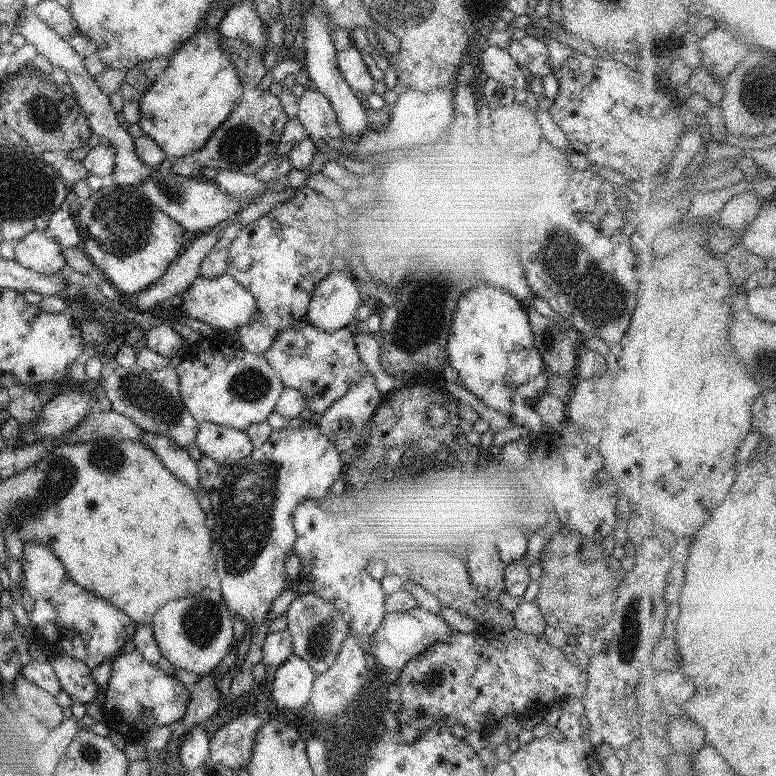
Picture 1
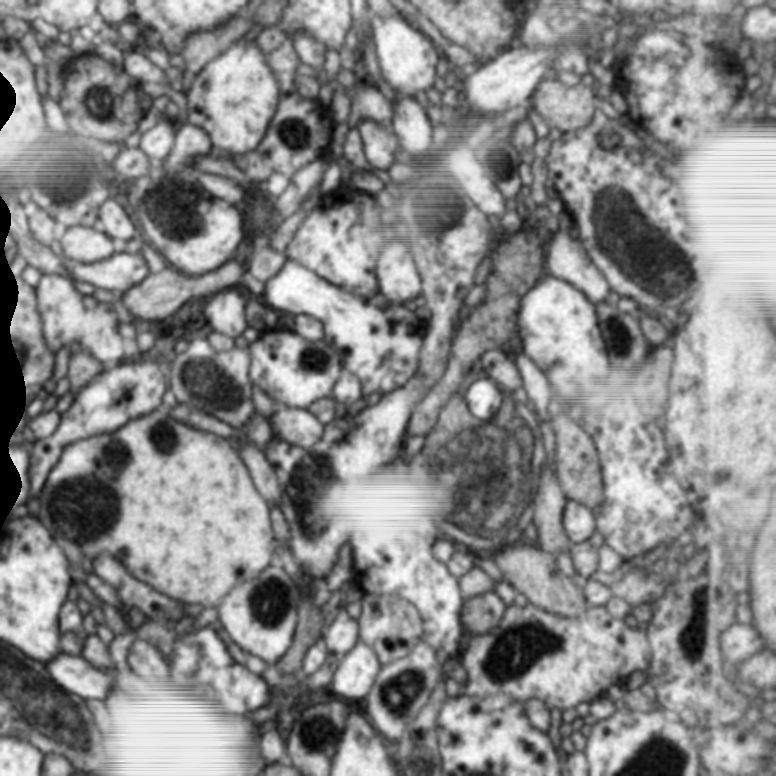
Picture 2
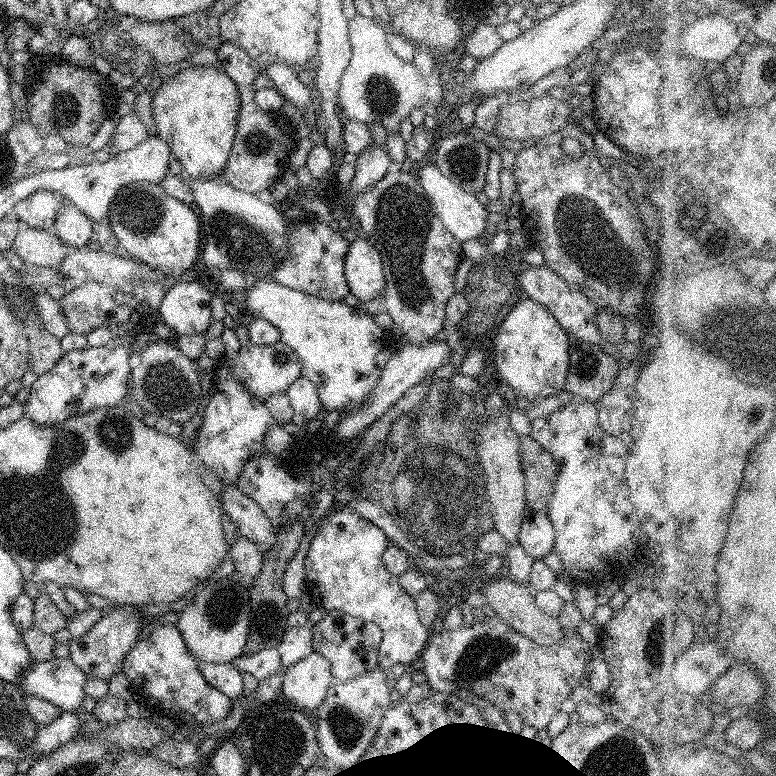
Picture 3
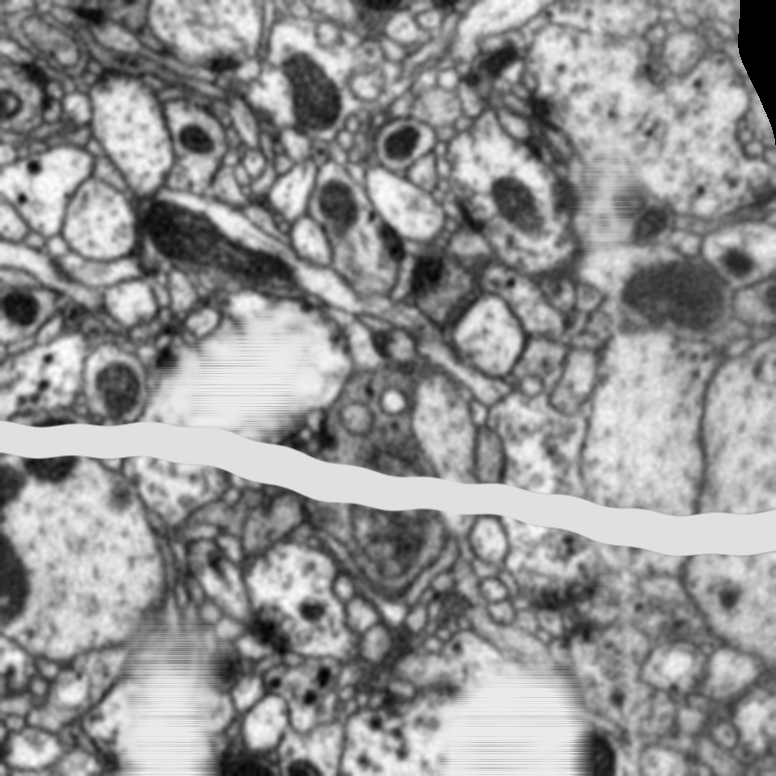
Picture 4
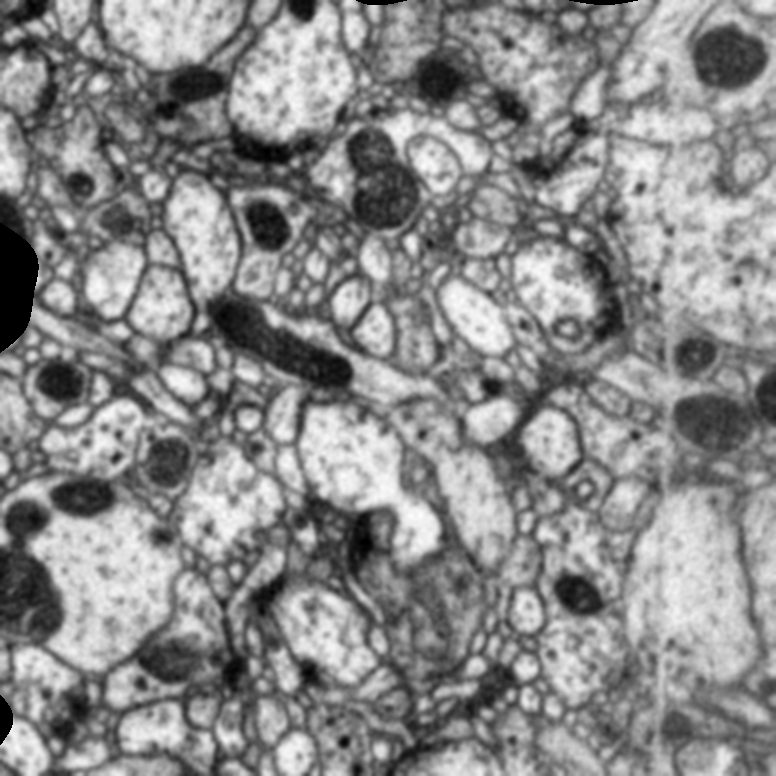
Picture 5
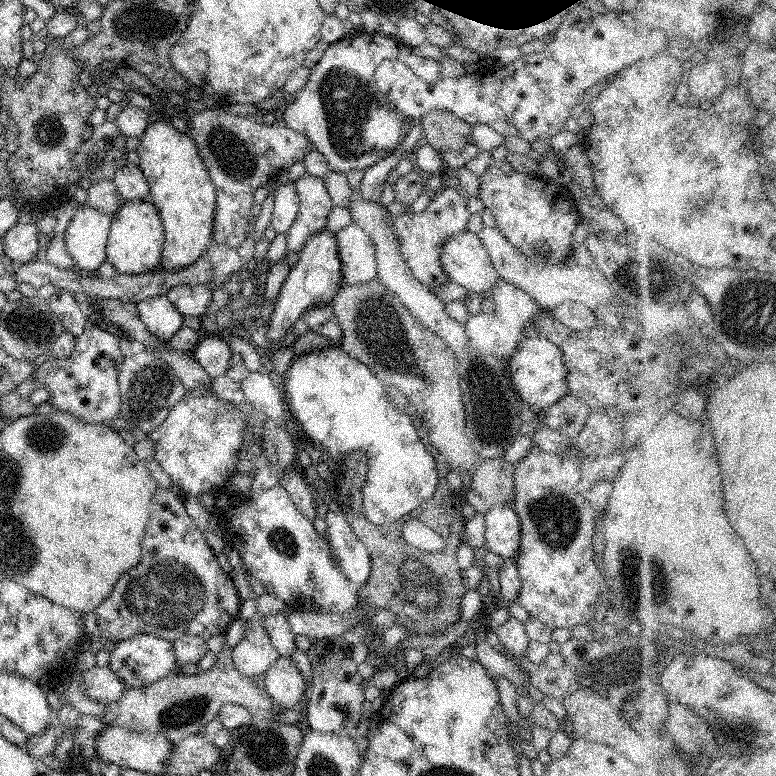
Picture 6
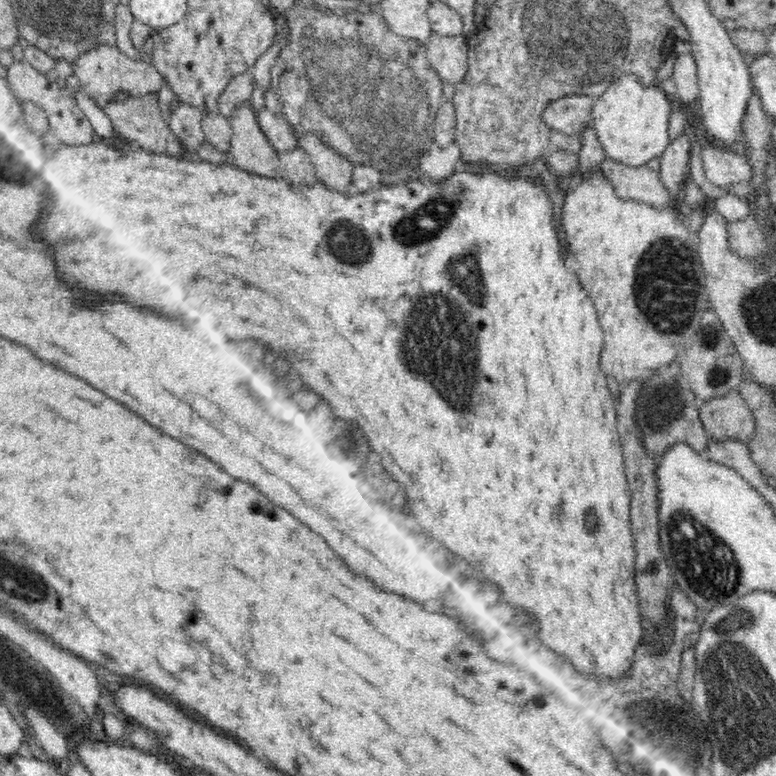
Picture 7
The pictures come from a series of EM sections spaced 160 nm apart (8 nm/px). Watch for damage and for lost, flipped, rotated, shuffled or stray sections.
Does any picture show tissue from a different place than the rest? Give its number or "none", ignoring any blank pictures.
7

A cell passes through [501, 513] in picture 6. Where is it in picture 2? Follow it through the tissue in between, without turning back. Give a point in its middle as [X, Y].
[579, 521]

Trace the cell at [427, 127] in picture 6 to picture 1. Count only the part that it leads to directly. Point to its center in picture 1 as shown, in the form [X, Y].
[516, 132]

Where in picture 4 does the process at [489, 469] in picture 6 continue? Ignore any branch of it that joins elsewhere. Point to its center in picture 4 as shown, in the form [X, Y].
[489, 451]

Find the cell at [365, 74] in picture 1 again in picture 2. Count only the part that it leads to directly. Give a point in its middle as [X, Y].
[408, 59]

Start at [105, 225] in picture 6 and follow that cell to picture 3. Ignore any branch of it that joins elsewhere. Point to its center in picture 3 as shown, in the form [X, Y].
[92, 188]

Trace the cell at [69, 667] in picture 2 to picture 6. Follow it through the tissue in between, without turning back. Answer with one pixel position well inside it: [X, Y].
[102, 685]

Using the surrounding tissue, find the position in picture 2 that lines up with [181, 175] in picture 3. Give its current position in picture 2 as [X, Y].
[214, 172]

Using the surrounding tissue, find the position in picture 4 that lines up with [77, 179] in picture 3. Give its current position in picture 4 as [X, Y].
[17, 173]

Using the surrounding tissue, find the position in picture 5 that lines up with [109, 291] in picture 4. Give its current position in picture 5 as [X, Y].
[165, 371]

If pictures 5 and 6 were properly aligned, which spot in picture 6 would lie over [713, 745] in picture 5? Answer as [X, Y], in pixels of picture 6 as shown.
[703, 661]

